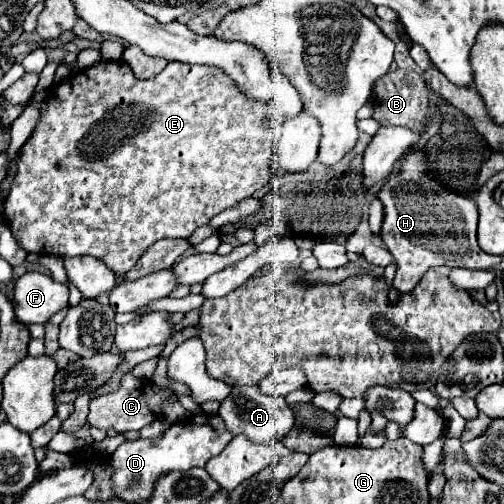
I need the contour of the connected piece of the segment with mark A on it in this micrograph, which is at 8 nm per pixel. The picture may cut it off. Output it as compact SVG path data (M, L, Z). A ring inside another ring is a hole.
M233 387L231 397L221 403L219 415L223 417L231 433L245 435L253 443L269 443L273 439L283 439L295 421L285 397L265 395L259 391L259 387Z

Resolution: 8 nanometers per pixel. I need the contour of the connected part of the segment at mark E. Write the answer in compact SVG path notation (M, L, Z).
M99 61L93 67L81 69L71 73L59 87L49 87L45 101L41 103L41 117L25 145L21 147L21 153L17 157L17 171L11 183L11 191L3 203L5 219L17 239L17 243L37 255L57 255L57 257L75 257L75 255L91 255L101 259L109 269L113 269L117 275L127 273L139 257L159 239L165 237L181 237L187 239L197 227L207 225L211 217L217 213L233 207L237 201L251 197L255 191L259 191L263 185L267 185L271 173L271 153L273 153L273 141L275 141L275 125L273 119L267 113L267 107L263 103L247 101L227 79L227 75L221 75L219 69L207 67L207 65L187 65L187 63L175 63L171 61L157 77L153 79L137 79L131 71L131 67L123 61Z

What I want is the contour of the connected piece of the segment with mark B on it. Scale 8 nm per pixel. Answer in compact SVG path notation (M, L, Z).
M395 69L389 71L383 79L375 83L375 95L373 95L373 119L381 125L399 125L407 127L419 133L425 133L427 129L423 127L425 115L429 109L429 93L427 85L417 71L407 71L407 69Z

